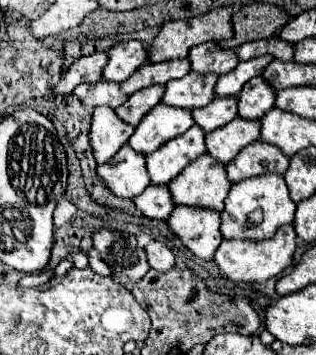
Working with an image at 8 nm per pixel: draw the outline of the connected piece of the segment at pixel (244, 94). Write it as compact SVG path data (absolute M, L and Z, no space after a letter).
M253 77L253 81L249 81L249 85L239 93L239 117L261 119L269 109L273 109L275 95L277 93L273 93L261 77Z

